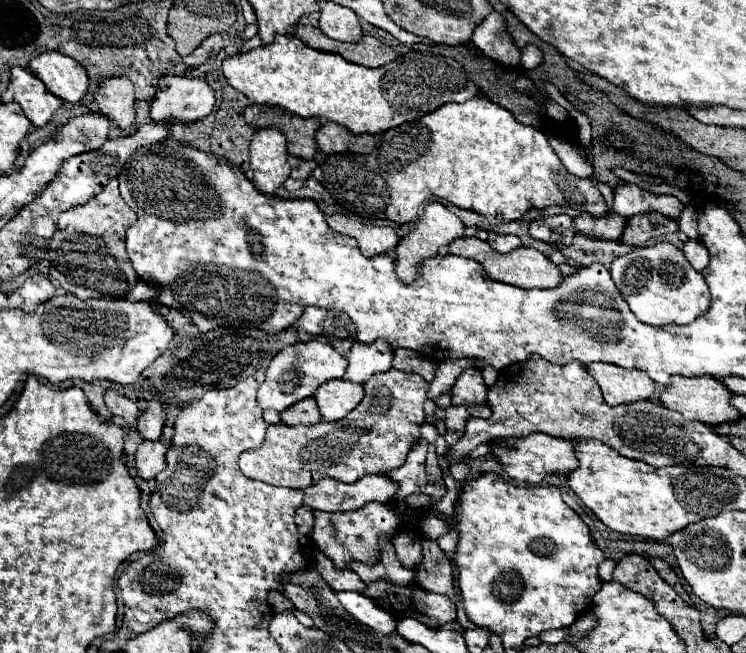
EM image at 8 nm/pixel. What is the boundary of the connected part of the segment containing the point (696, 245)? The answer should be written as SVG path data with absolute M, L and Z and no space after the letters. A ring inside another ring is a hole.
M687 239L683 245L683 253L687 257L687 261L697 269L703 271L707 267L707 247L699 241L699 239Z

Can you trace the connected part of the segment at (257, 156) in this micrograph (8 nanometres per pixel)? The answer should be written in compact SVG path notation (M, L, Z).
M259 129L251 139L249 155L255 173L253 183L265 195L273 195L289 177L291 167L287 163L285 143L283 133L277 129Z

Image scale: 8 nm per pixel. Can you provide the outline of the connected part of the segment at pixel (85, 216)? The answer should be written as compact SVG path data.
M111 179L107 187L85 205L59 215L57 233L49 245L51 277L79 299L127 299L139 275L125 253L125 233L137 221L137 213L127 207L119 195L119 181Z

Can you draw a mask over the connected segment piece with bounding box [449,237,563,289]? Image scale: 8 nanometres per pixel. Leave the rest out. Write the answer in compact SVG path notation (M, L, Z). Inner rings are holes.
M461 237L461 239L455 239L451 245L449 245L449 253L451 255L461 255L461 257L467 257L467 259L475 259L479 263L483 263L485 271L489 277L497 279L497 281L503 281L503 283L511 283L511 285L517 285L517 287L539 287L539 289L553 289L557 285L561 285L563 281L563 273L559 271L559 265L555 265L547 255L543 255L541 251L533 249L533 247L517 247L513 249L511 253L499 253L495 249L489 247L487 241L481 241L477 237Z

